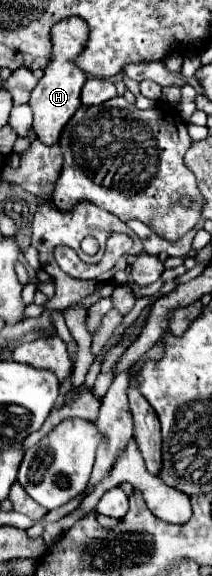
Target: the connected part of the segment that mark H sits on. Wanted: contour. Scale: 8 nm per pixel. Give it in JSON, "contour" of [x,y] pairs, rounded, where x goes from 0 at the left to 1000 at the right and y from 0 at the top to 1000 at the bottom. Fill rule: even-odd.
{"contour":[[[335,30],[307,36],[278,36],[250,50],[241,50],[241,71],[250,71],[250,99],[231,106],[231,116],[212,120],[203,137],[175,144],[175,151],[146,161],[146,189],[156,189],[156,224],[184,238],[193,248],[212,252],[259,252],[278,245],[278,234],[297,227],[297,220],[316,217],[316,207],[335,207],[335,200],[354,200],[354,193],[382,186],[382,172],[373,172],[373,158],[392,151],[392,144],[410,141],[410,130],[344,113],[344,106],[363,102],[363,95],[401,85],[420,64],[420,47],[392,33]]]}

